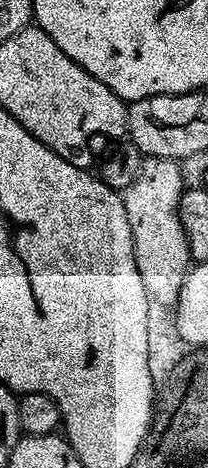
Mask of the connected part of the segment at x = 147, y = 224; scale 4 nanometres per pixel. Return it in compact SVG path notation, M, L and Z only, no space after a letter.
M143 158L142 168L136 177L136 181L132 181L132 185L127 187L124 192L126 212L128 213L128 225L132 229L136 265L140 269L140 277L144 281L146 294L150 296L155 304L177 304L182 282L187 271L189 271L192 266L189 242L186 240L185 229L182 227L182 222L178 216L180 197L184 192L184 184L182 185L182 167L183 164L177 159Z

